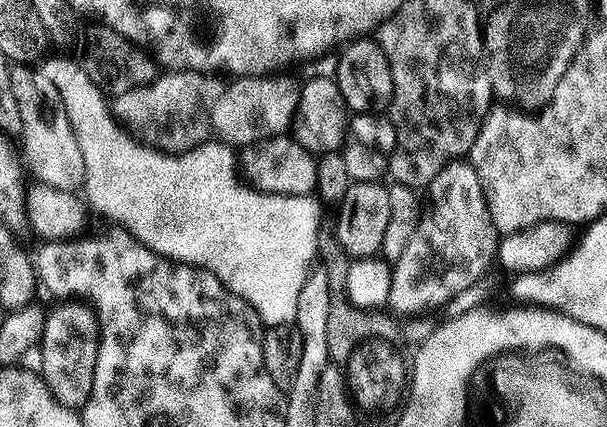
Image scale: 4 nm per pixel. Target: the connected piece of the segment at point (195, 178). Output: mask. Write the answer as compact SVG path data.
M51 55L45 56L38 67L42 75L58 87L70 127L78 139L84 164L82 193L87 204L123 227L136 240L143 238L147 241L146 248L153 249L160 257L182 265L193 261L212 266L216 278L245 301L265 326L293 324L298 311L298 291L302 289L304 274L310 265L308 259L313 257L321 236L321 202L312 195L287 197L281 193L260 193L242 183L234 168L233 150L222 143L205 143L181 158L149 149L117 125L109 102L100 98L97 78L89 70L88 74L68 57Z

